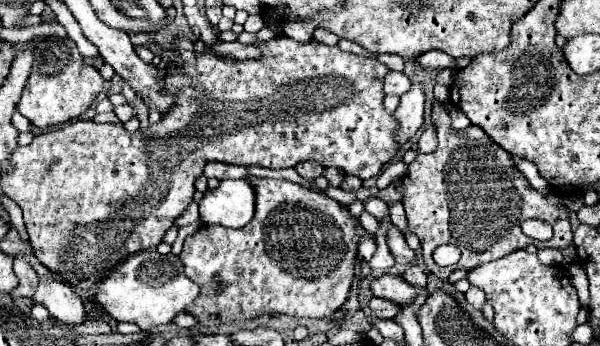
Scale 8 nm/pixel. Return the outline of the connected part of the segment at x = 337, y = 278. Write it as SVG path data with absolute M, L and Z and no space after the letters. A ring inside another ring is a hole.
M248 175L246 179L254 185L254 191L256 191L256 213L252 217L252 223L248 223L242 229L226 229L222 225L202 225L196 233L186 237L184 249L178 255L184 263L184 273L188 275L188 279L192 279L194 283L200 285L200 295L196 297L196 303L192 303L190 315L194 315L198 319L198 323L204 325L204 327L238 323L238 321L244 321L244 319L254 319L254 317L260 317L260 315L276 315L276 313L290 315L290 317L330 317L348 299L350 285L352 285L352 279L354 279L354 265L358 261L358 241L362 237L370 237L370 233L366 229L362 229L364 233L360 233L358 231L358 227L362 227L360 221L354 215L350 215L338 201L334 201L334 199L322 195L322 193L306 189L298 183L290 183L286 179L260 179L260 177L252 177L252 175ZM216 279L220 279L222 283L216 285Z

